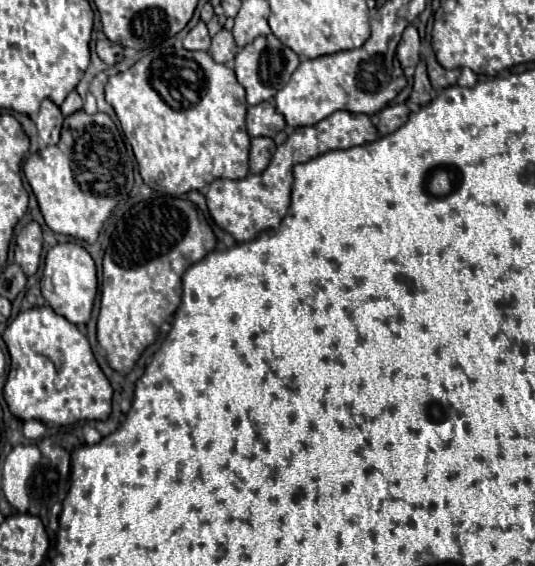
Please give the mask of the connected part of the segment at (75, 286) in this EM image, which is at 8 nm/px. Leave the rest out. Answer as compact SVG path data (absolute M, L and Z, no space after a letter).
M59 243L51 247L45 257L41 293L57 315L65 317L73 325L85 325L91 317L93 301L97 295L97 271L91 255L77 243Z

